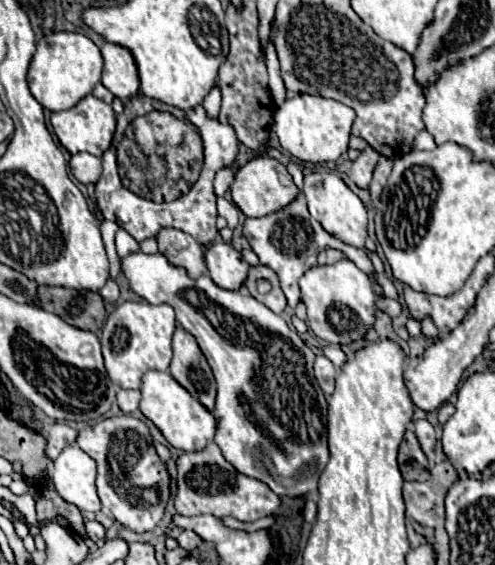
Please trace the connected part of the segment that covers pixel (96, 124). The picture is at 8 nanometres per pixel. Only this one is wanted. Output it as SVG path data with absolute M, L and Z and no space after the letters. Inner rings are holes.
M86 95L72 109L52 113L50 123L52 123L56 137L60 139L62 147L66 151L70 151L72 155L86 151L94 157L102 157L102 153L110 147L110 141L112 141L112 135L116 129L116 113L112 111L112 107L108 103L96 99L94 95Z

